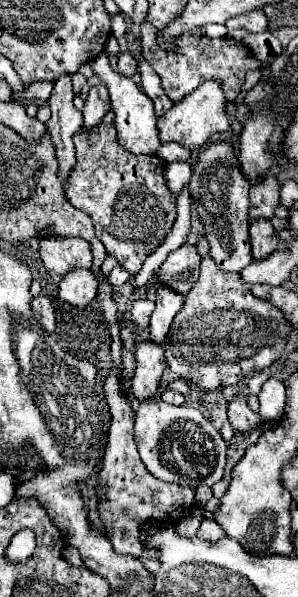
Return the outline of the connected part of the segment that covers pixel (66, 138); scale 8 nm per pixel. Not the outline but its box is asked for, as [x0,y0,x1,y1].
[46,74,82,184]

